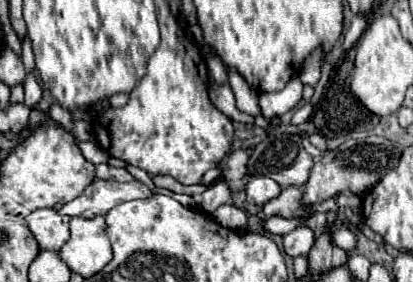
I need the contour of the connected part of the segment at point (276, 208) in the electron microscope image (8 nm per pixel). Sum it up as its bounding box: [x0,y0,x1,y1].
[261,187,311,219]

